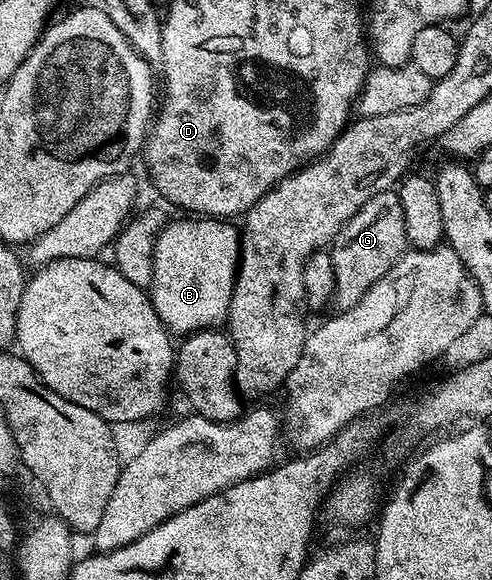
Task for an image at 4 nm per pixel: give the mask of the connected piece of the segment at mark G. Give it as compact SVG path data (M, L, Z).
M387 192L372 196L352 220L342 226L342 231L334 237L329 247L332 256L332 268L336 268L336 289L332 299L339 311L355 306L384 276L402 259L408 249L406 229L404 228L404 208L400 204L397 193Z

